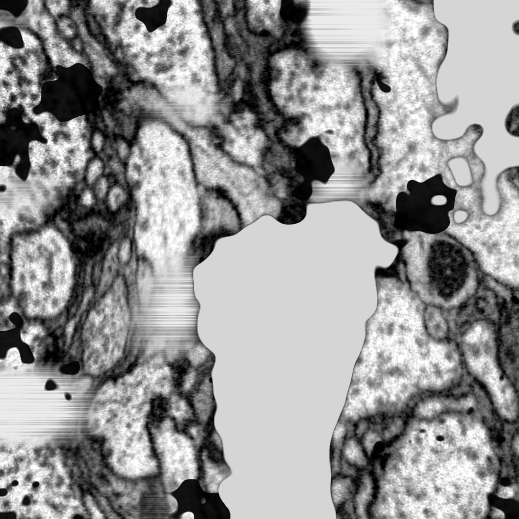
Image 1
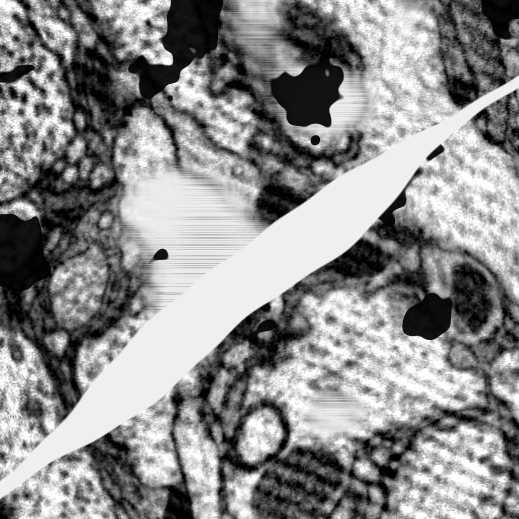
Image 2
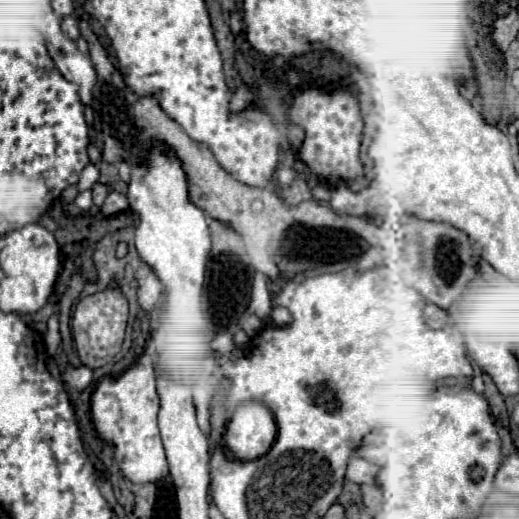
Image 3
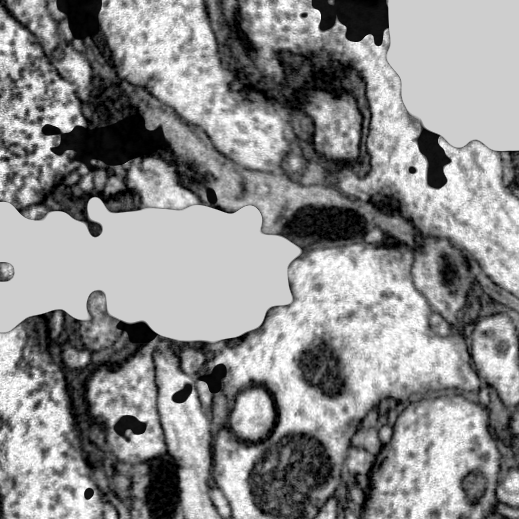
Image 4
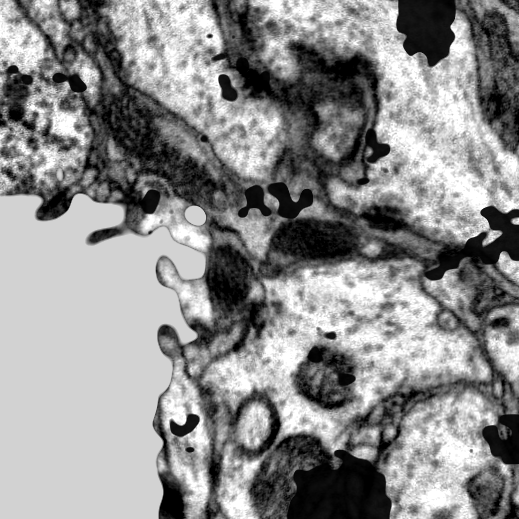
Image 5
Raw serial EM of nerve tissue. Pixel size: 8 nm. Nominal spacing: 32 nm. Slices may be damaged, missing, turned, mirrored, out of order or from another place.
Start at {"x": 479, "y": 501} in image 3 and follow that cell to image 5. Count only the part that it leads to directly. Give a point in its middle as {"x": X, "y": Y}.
{"x": 420, "y": 492}

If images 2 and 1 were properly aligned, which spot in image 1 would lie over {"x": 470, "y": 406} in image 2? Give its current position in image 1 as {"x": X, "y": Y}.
{"x": 449, "y": 387}

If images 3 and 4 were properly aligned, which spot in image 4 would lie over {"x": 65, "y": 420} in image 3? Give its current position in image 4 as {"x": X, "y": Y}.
{"x": 57, "y": 402}

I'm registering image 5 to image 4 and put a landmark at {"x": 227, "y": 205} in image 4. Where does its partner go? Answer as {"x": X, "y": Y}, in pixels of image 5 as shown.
{"x": 224, "y": 213}

